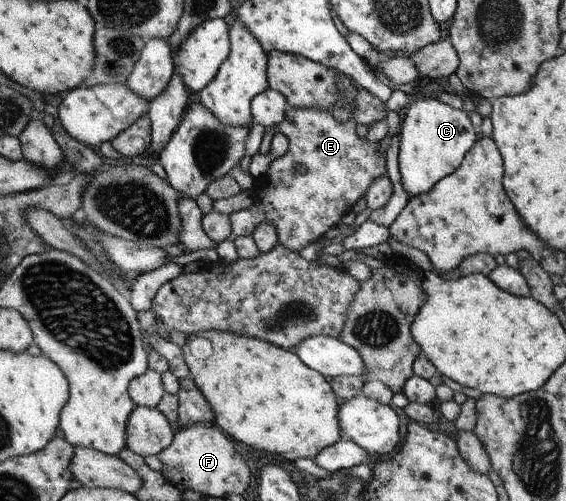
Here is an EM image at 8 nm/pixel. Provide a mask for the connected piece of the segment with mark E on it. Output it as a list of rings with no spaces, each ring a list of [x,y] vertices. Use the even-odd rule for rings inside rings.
[[[288,106],[285,119],[279,125],[265,129],[265,135],[258,151],[268,155],[273,148],[273,136],[281,132],[289,139],[287,153],[272,161],[267,176],[255,179],[254,204],[246,210],[241,209],[229,215],[233,237],[251,235],[258,224],[271,223],[276,228],[278,244],[281,243],[290,251],[299,253],[308,244],[325,236],[327,230],[341,227],[341,217],[351,212],[355,203],[361,197],[366,196],[371,183],[376,178],[387,175],[386,156],[380,152],[379,143],[370,143],[365,137],[359,137],[356,125],[353,118],[347,122],[337,121],[331,111],[298,109]],[[298,164],[307,166],[304,174],[295,174]]]

